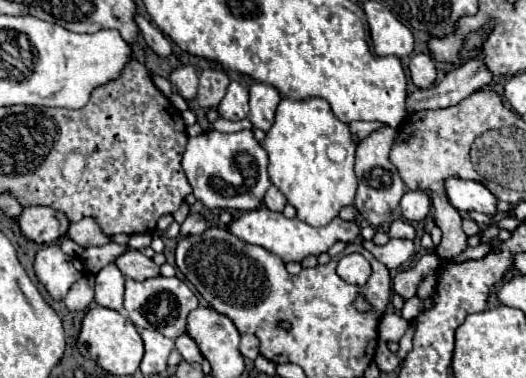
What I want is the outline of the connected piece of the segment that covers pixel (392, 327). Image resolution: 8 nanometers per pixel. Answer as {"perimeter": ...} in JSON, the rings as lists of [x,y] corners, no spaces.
{"perimeter":[[[385,313],[383,321],[379,325],[379,329],[381,329],[379,337],[383,341],[399,341],[405,335],[407,327],[409,327],[409,323],[401,315],[397,315],[397,313]]]}

